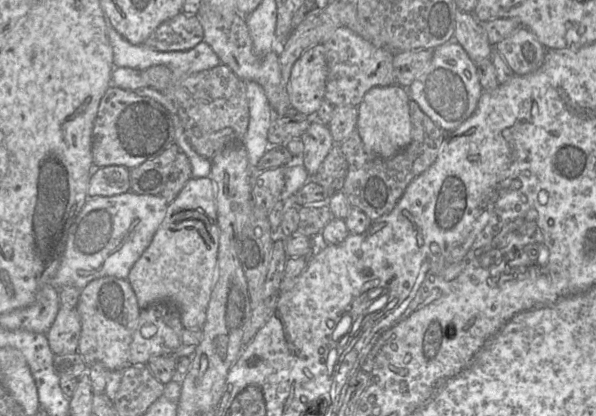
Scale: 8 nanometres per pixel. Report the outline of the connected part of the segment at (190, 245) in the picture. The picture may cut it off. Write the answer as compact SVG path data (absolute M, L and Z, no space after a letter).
M209 177L190 178L175 200L168 204L166 215L150 245L128 274L127 280L136 295L140 310L157 302L168 302L178 309L185 329L202 329L217 278L218 245L219 227L214 184Z

